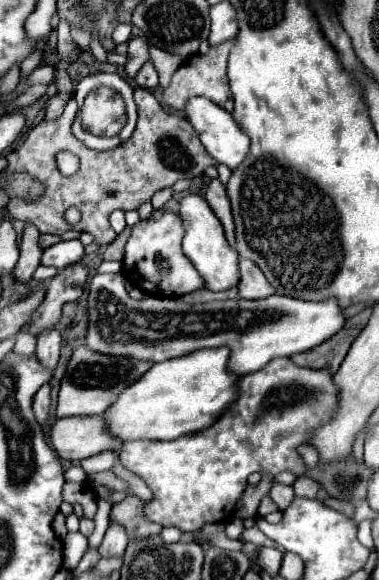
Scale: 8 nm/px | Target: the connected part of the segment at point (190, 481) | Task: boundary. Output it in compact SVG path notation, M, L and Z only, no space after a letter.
M273 358L267 366L257 372L239 376L237 400L219 416L215 424L205 430L185 434L171 442L125 442L123 444L123 466L137 470L137 476L151 488L153 498L143 504L143 516L149 522L161 524L163 528L175 526L181 532L195 532L205 524L229 520L235 502L247 486L247 476L253 472L269 472L271 476L289 470L301 476L305 470L303 460L297 454L297 446L305 444L311 430L329 422L337 402L337 388L331 380L331 372L309 370L295 366L289 358Z

